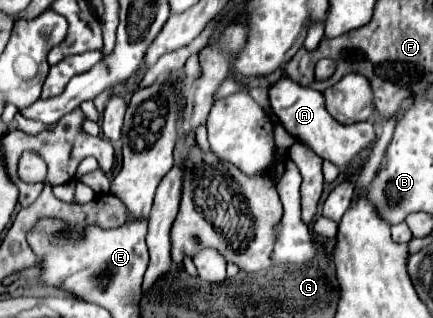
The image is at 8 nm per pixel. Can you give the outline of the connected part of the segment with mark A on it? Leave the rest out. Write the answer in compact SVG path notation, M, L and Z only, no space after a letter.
M290 78L278 80L270 88L270 106L278 116L282 126L300 142L310 146L322 160L336 164L338 168L346 168L358 154L370 150L376 142L376 128L372 122L358 122L352 126L344 126L336 122L325 108L325 99L321 92L302 86Z

